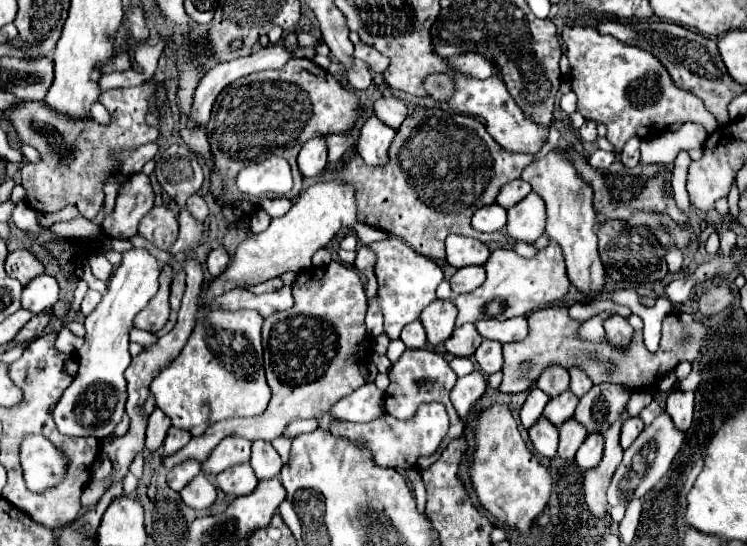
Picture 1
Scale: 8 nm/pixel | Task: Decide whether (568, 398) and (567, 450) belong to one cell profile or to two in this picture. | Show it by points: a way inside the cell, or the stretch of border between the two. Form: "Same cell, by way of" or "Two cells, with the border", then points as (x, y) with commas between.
Two cells, with the border (558, 428), (561, 425), (563, 425), (563, 423), (566, 423), (567, 421), (570, 421), (572, 418), (574, 418)

